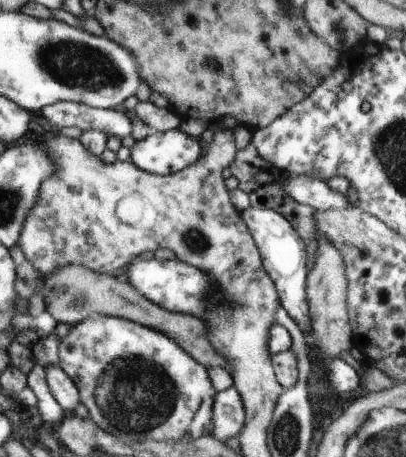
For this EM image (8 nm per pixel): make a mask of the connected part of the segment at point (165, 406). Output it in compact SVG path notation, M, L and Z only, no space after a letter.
M99 314L94 317L87 317L81 322L70 325L66 338L61 340L60 365L65 369L67 376L76 386L79 395L78 399L80 403L87 408L90 419L101 428L102 431L108 432L114 437L120 439L132 437L134 439L153 439L156 441L160 439L175 440L175 438L179 438L179 440L191 440L202 437L213 428L213 404L214 397L217 396L217 390L215 390L215 386L213 382L211 382L209 371L194 358L191 358L174 339L170 339L167 335L164 335L162 331L131 322L129 319L121 317L117 318Z

